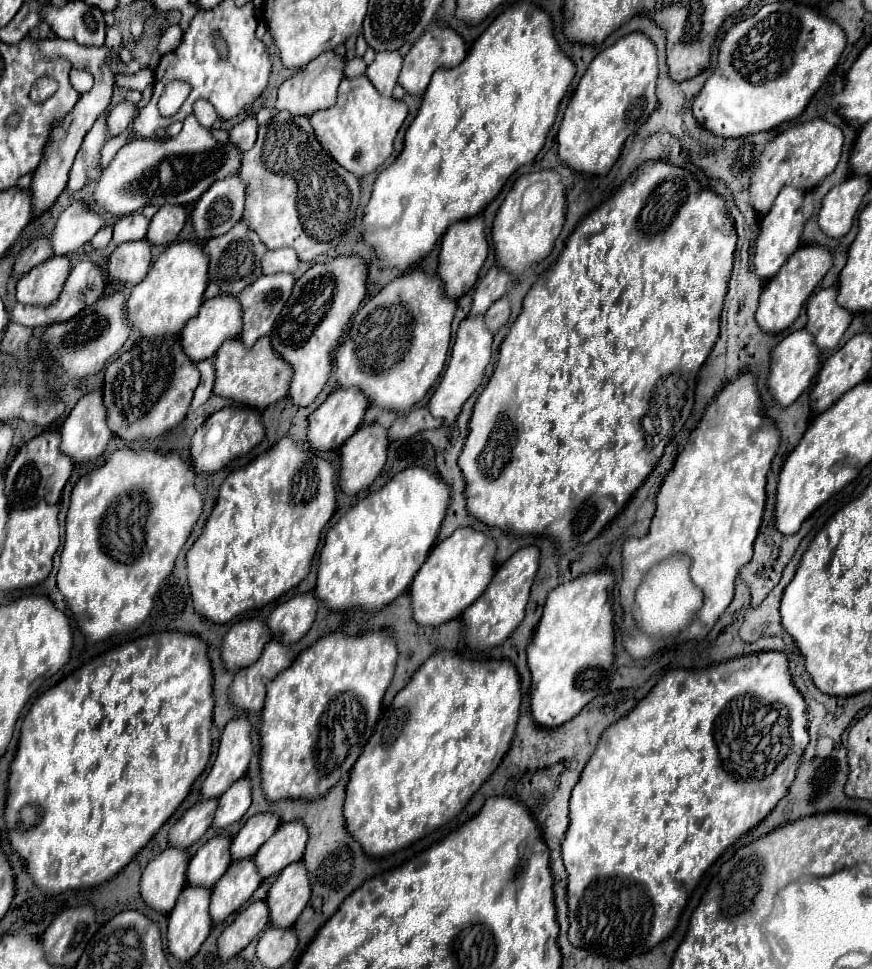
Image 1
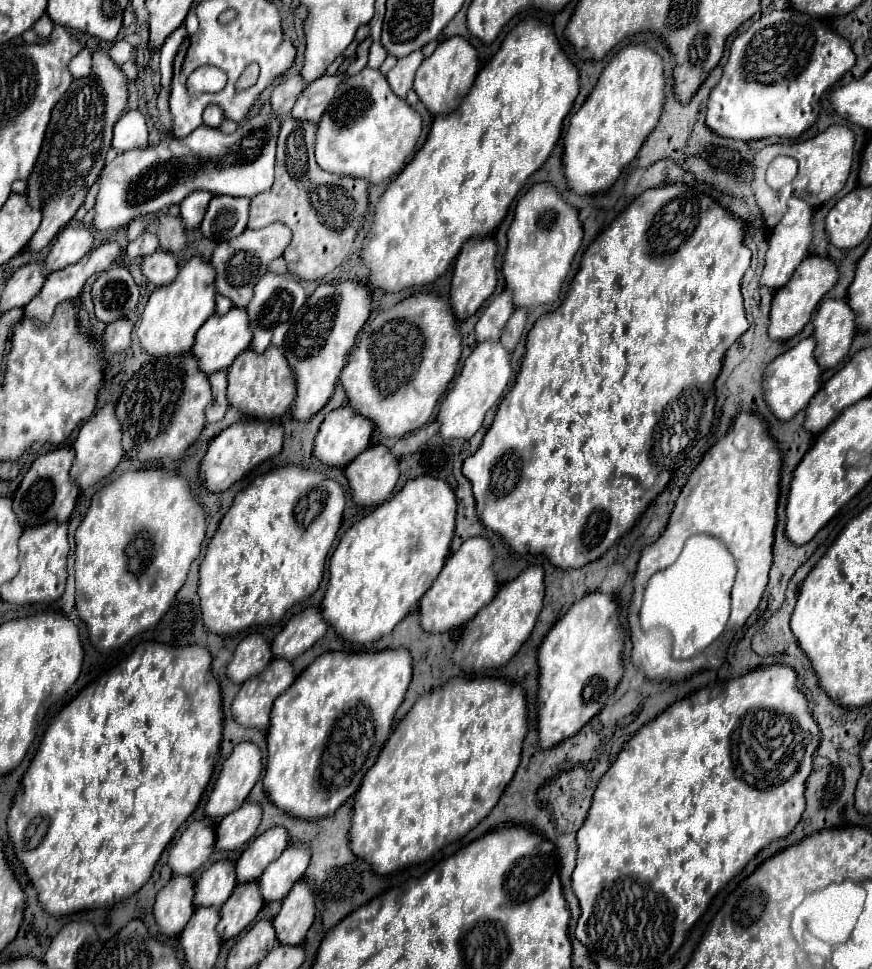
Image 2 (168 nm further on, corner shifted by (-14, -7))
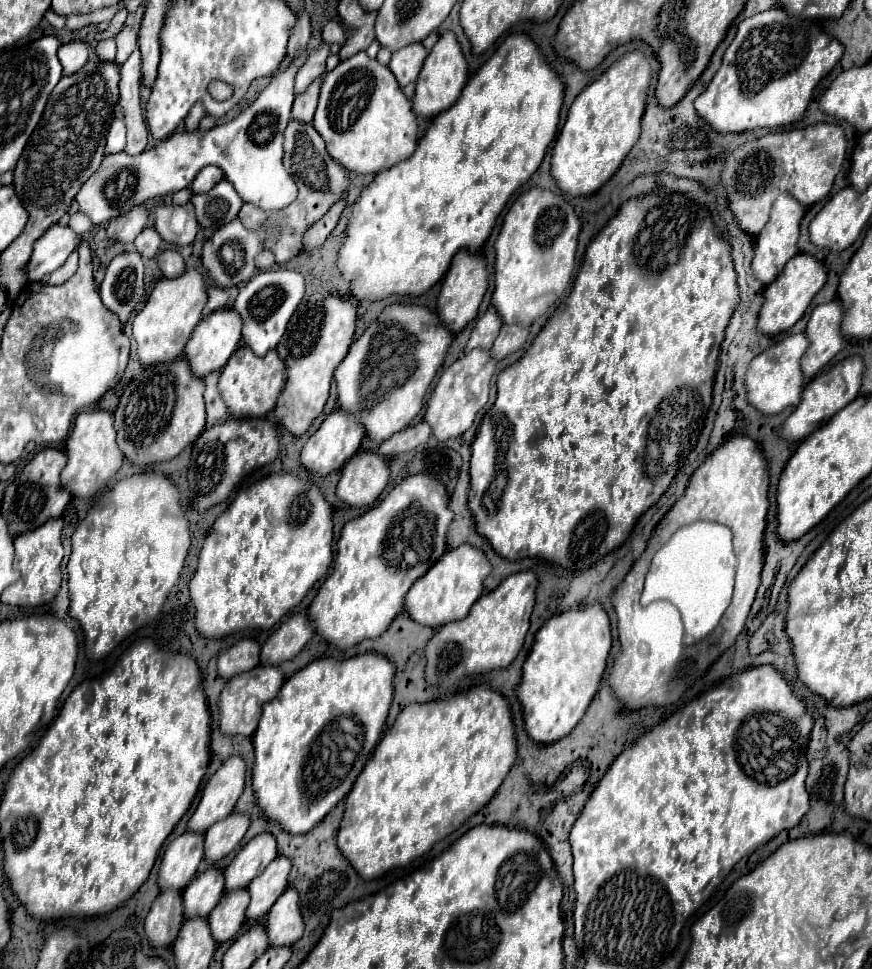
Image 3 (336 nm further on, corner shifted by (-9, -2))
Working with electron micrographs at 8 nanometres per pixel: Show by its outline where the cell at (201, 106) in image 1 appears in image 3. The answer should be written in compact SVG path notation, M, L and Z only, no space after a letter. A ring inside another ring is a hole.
M196 107L188 117L186 117L186 121L184 121L184 129L188 129L188 131L194 131L198 128L200 119L206 115L204 113L204 109L202 107ZM198 109L198 111L196 111Z

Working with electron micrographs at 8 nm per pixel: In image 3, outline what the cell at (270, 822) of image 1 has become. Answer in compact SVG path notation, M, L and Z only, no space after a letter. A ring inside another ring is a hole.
M270 833L256 835L250 839L232 859L232 863L224 869L226 891L246 889L248 883L262 871L274 857L278 855L276 839Z

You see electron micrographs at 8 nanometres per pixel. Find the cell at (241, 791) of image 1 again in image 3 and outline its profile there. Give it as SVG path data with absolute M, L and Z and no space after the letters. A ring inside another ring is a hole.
M232 813L226 819L218 821L204 835L204 859L214 863L226 855L230 855L242 841L246 827L250 825L250 817L242 813Z

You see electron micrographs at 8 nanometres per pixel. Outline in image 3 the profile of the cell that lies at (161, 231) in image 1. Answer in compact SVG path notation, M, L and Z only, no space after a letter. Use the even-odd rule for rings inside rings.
M204 167L198 175L196 175L196 179L194 179L194 183L192 183L192 193L202 193L202 191L210 191L216 183L220 183L224 179L224 175L222 175L222 171L218 171L218 167Z

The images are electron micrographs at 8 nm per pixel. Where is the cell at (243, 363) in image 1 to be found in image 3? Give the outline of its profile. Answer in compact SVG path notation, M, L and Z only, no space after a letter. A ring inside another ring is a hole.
M242 345L234 351L226 367L222 369L218 389L232 417L264 417L268 411L274 409L274 403L284 387L284 381L284 363L276 351L268 351L264 357L256 357L250 351L250 347Z

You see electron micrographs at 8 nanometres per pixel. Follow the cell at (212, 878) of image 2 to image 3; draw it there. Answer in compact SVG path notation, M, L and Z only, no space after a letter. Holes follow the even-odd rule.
M208 869L192 879L192 883L182 891L184 919L208 917L210 911L224 895L224 875L218 869Z

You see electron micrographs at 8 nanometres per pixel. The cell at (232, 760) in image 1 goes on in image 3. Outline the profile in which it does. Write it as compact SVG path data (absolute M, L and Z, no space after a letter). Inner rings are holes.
M230 757L222 767L210 777L202 791L200 805L188 821L190 831L206 833L214 823L226 819L244 791L246 765L242 757Z

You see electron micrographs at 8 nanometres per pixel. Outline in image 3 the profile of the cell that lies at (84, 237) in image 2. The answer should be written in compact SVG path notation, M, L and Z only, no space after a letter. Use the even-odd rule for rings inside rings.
M52 225L36 243L34 243L34 251L32 257L28 261L28 279L30 281L40 281L44 275L56 271L60 265L64 265L64 261L68 259L68 255L76 249L76 233L68 227L68 225Z

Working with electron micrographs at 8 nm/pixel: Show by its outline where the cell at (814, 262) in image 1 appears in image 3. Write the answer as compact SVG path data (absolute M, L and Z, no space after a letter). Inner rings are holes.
M806 253L794 255L786 263L782 275L778 275L778 279L764 289L764 303L758 313L758 331L762 331L764 335L778 335L782 331L788 331L804 315L812 297L822 289L824 283L826 283L826 267L820 261L816 261L812 255Z

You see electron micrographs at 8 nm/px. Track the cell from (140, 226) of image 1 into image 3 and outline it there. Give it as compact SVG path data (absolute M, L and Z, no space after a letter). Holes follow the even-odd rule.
M146 227L146 229L134 239L134 247L136 247L136 251L138 251L144 259L154 257L154 255L158 253L160 245L162 245L162 237L160 237L160 235L156 233L156 229L152 229L152 227Z

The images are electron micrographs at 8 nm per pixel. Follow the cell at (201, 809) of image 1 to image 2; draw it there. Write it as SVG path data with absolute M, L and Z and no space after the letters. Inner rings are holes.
M203 818L191 822L169 852L169 866L173 874L193 874L215 850L217 820Z

